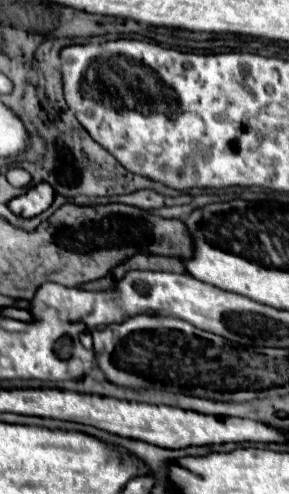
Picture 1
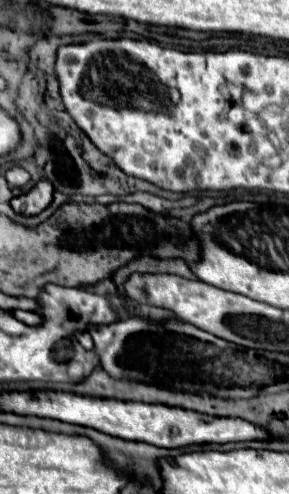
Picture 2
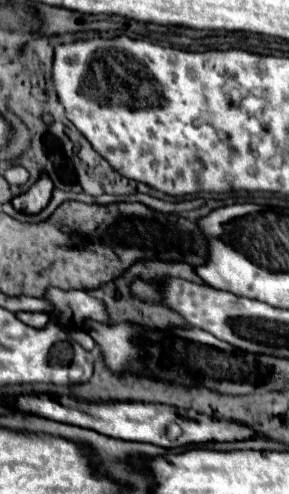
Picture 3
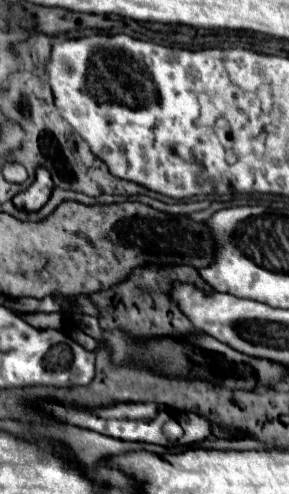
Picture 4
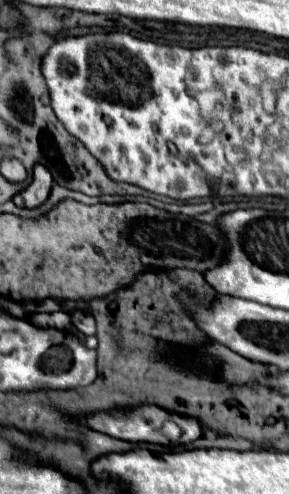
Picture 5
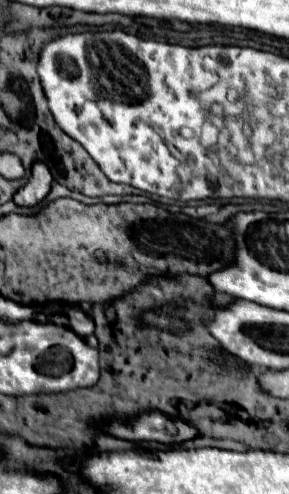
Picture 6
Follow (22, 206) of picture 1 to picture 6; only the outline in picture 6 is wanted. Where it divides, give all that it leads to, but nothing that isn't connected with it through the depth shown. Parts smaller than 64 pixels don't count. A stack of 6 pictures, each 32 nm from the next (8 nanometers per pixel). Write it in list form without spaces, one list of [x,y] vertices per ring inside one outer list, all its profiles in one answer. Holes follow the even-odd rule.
[[[34,162],[32,166],[32,176],[28,180],[28,184],[24,188],[20,188],[20,192],[14,194],[14,202],[18,206],[38,206],[50,192],[52,186],[52,174],[48,170],[46,164],[42,162]]]

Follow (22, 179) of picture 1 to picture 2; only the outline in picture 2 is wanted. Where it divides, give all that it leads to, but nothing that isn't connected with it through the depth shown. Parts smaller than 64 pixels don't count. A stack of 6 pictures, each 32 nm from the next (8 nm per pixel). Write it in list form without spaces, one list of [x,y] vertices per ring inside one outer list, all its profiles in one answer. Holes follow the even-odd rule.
[[[14,166],[14,168],[10,168],[10,170],[6,172],[6,180],[8,180],[12,186],[24,186],[24,184],[28,184],[30,174],[28,174],[24,168]]]

